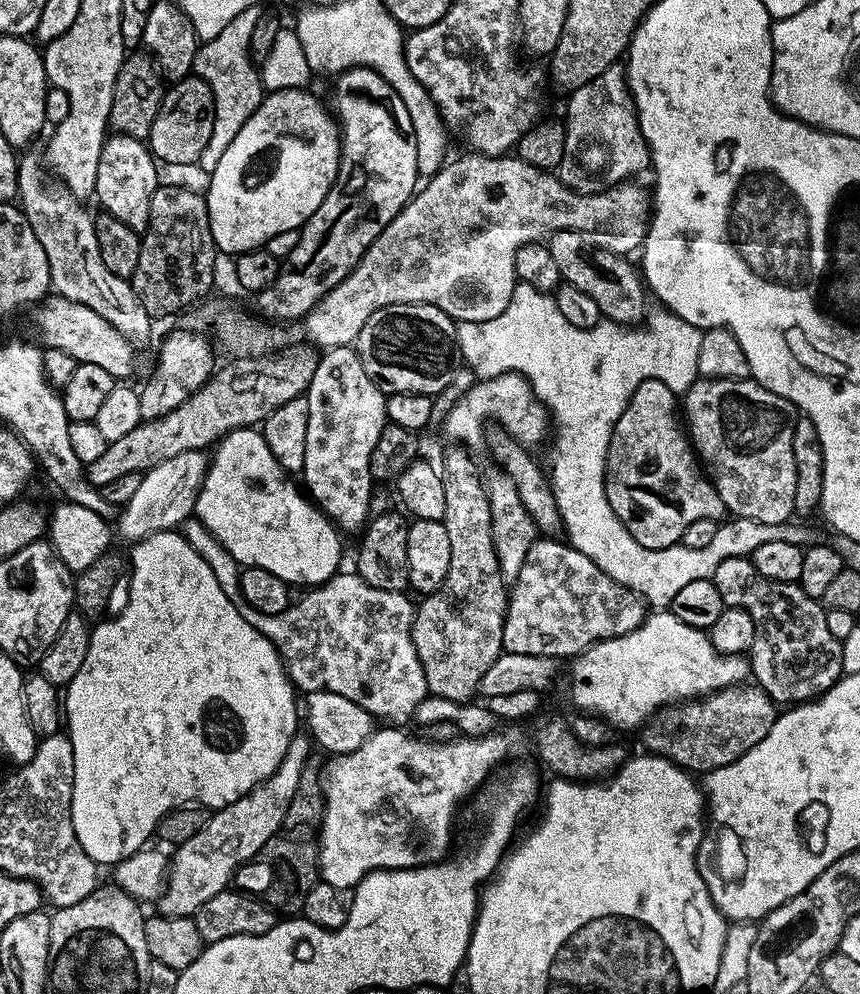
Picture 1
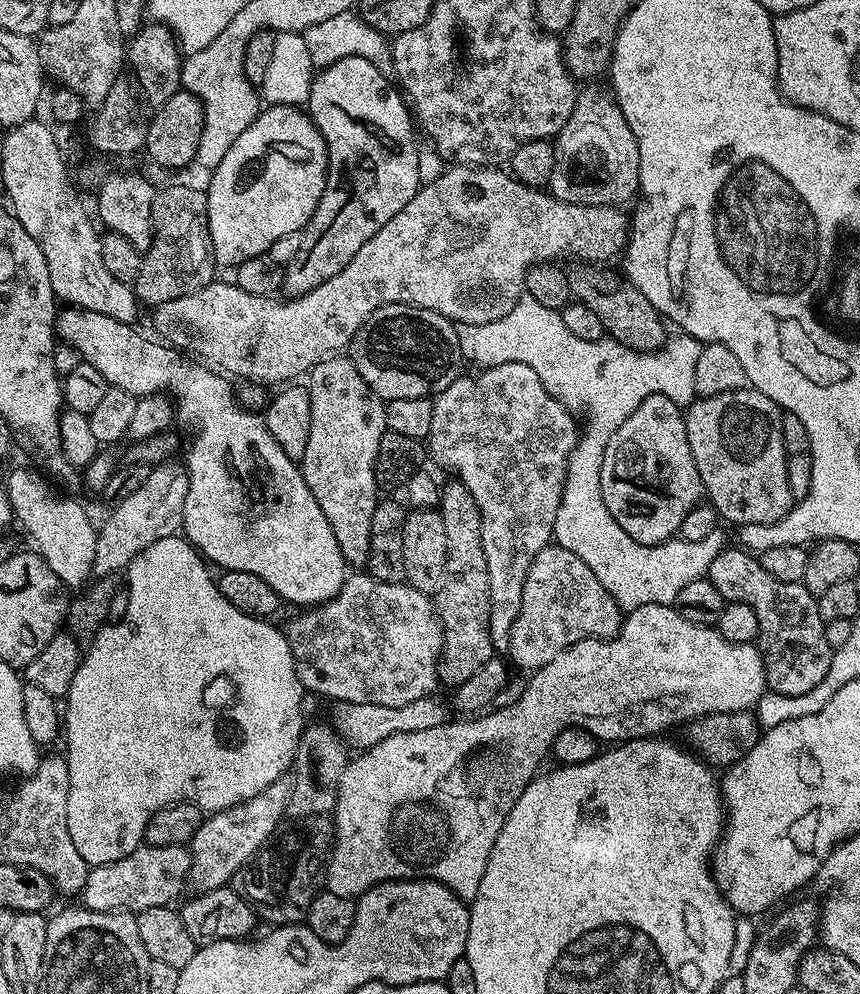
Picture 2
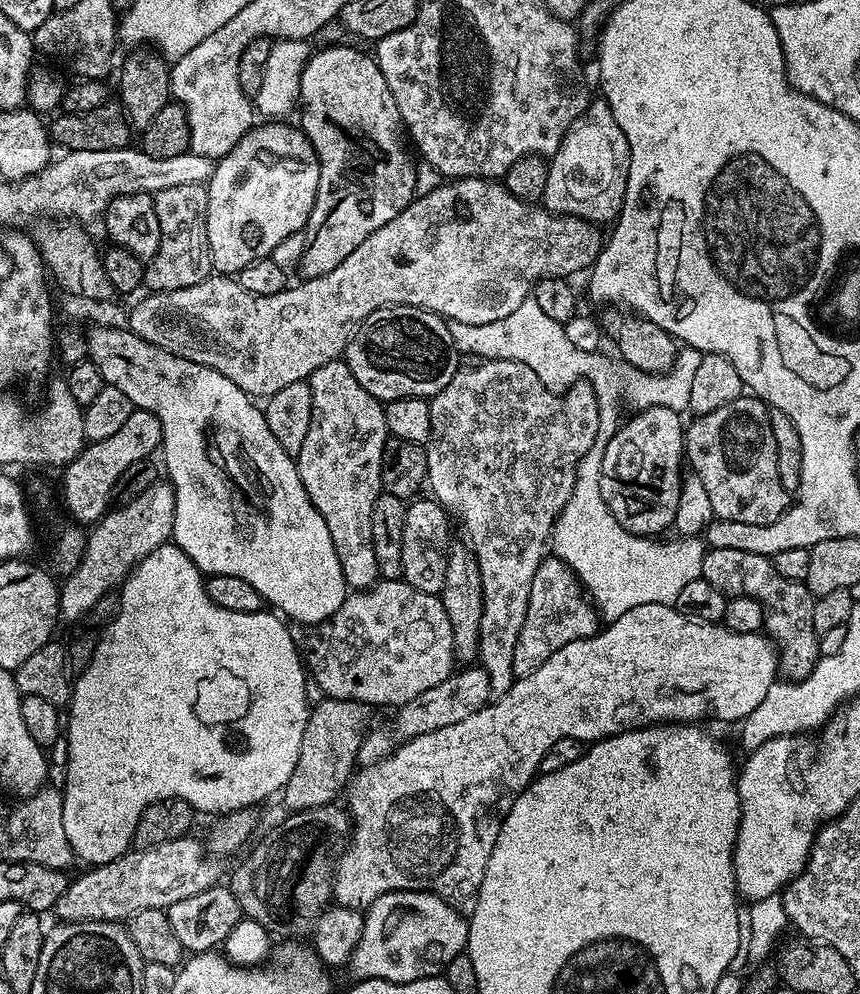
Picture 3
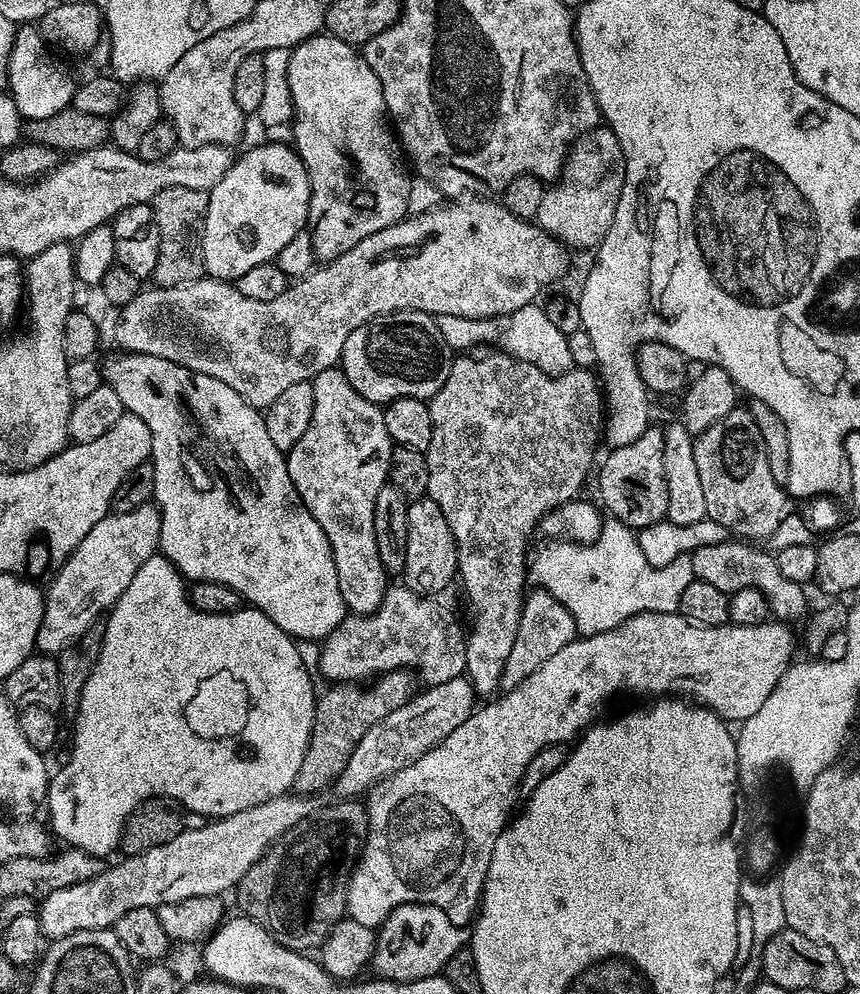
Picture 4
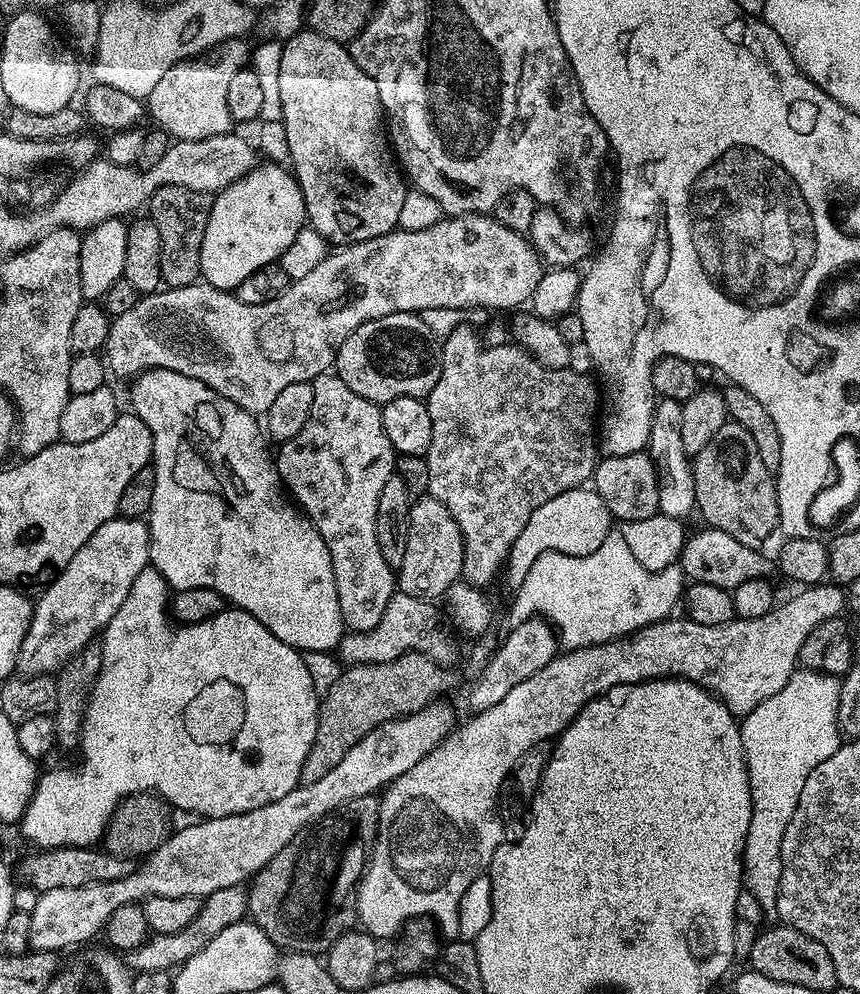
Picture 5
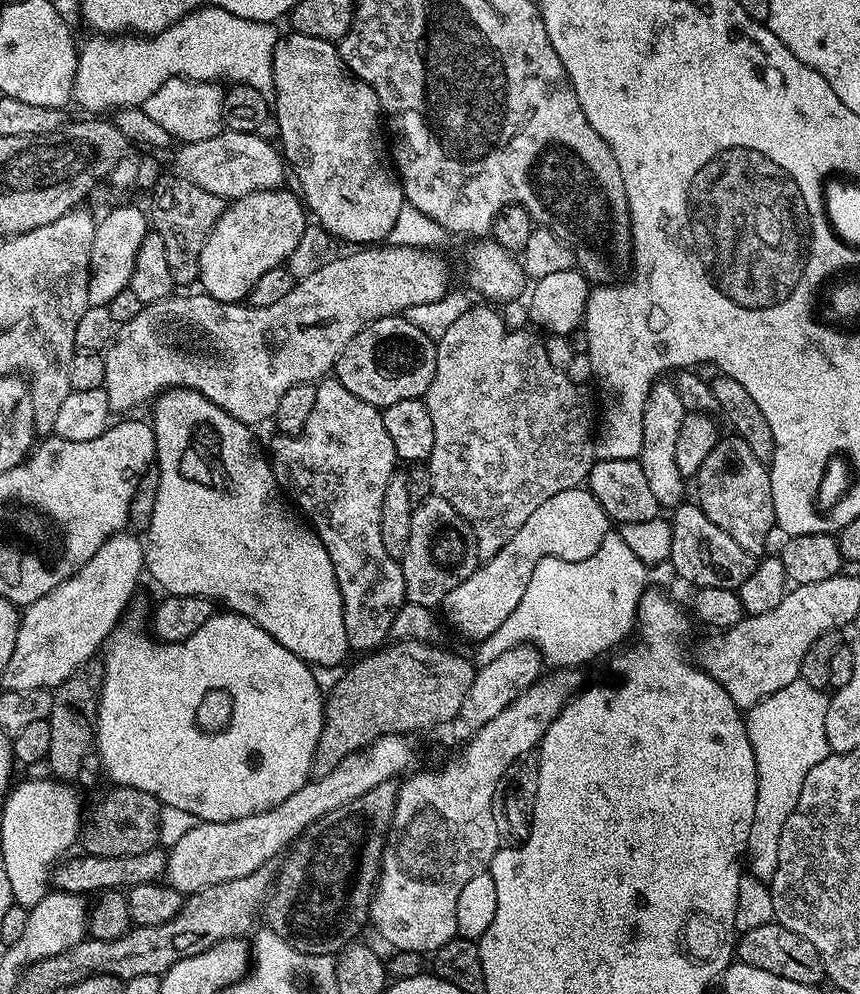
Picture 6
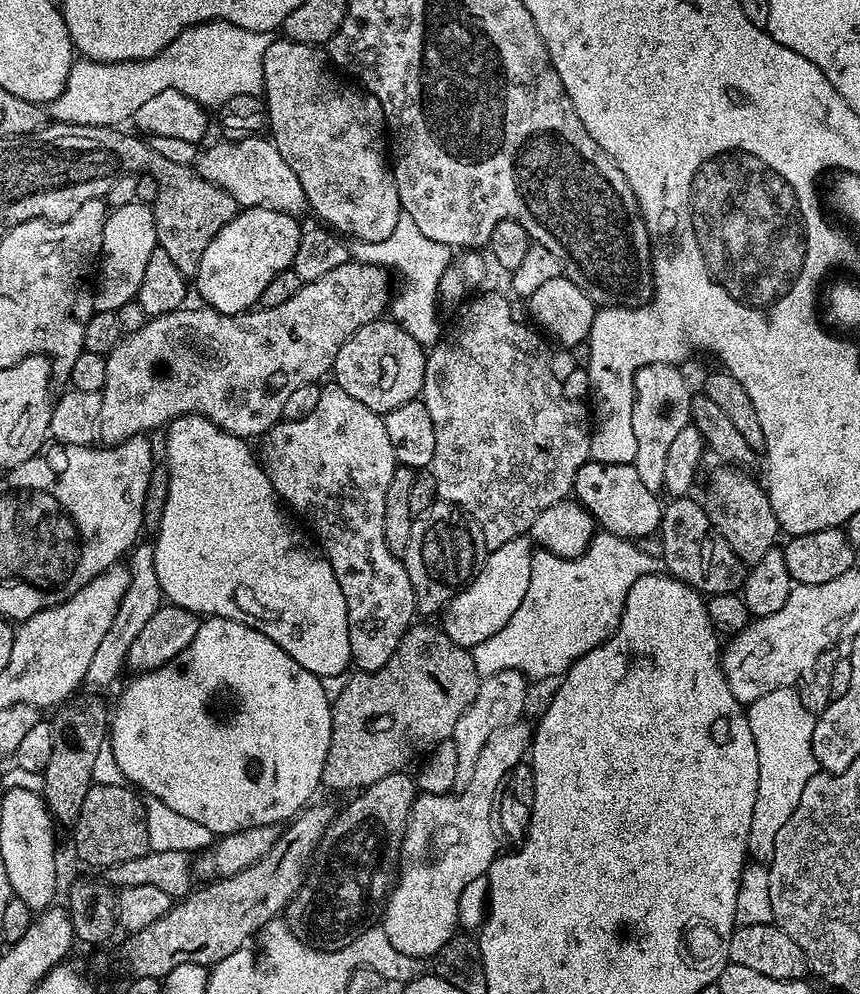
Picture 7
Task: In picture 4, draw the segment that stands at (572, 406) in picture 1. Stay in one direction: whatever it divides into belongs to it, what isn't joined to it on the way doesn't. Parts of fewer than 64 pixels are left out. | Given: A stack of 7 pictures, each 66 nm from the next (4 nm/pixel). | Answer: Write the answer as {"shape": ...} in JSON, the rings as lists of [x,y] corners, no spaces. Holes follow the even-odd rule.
{"shape":[[[533,302],[522,306],[522,310],[514,310],[509,316],[491,316],[476,318],[469,326],[462,326],[458,332],[457,347],[468,350],[471,344],[481,340],[484,344],[497,344],[501,353],[518,358],[522,362],[530,362],[538,366],[538,370],[559,374],[567,372],[570,367],[568,355],[568,337],[559,332],[547,318],[543,307]]]}

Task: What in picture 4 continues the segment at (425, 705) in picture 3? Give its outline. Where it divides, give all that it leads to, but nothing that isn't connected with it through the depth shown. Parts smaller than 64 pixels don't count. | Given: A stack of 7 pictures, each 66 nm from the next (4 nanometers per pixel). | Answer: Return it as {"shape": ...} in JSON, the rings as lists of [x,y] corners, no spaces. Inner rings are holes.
{"shape":[[[464,676],[450,678],[450,682],[434,684],[423,690],[425,692],[417,691],[412,699],[398,706],[398,710],[390,710],[386,718],[374,722],[374,726],[362,734],[362,742],[354,746],[354,754],[350,754],[342,774],[336,779],[334,792],[337,792],[337,797],[363,797],[373,784],[426,754],[434,745],[442,742],[442,738],[454,734],[454,730],[458,730],[458,726],[462,726],[462,722],[466,722],[474,710],[472,682]]]}

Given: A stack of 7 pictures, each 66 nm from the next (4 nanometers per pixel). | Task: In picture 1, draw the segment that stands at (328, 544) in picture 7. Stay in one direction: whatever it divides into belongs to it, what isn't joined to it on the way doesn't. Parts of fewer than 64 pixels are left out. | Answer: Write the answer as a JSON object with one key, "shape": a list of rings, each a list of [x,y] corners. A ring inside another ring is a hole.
{"shape":[[[349,346],[329,348],[321,355],[318,370],[314,370],[314,378],[310,378],[306,395],[310,402],[310,422],[306,422],[303,487],[316,507],[336,525],[337,529],[345,533],[346,531],[359,533],[370,519],[368,507],[372,504],[374,487],[370,474],[370,454],[374,454],[378,434],[382,434],[385,424],[388,423],[386,393],[374,382],[374,378],[370,378],[370,374],[366,374],[366,366],[362,366],[362,358],[358,358],[355,347]]]}

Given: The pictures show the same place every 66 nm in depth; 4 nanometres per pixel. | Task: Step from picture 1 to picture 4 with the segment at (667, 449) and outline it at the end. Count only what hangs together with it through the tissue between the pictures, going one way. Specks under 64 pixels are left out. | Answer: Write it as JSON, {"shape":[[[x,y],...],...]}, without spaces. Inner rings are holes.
{"shape":[[[649,426],[634,442],[621,448],[611,449],[600,468],[600,496],[604,499],[603,507],[609,508],[615,519],[622,521],[633,530],[639,530],[656,524],[666,517],[666,470],[662,466],[662,450],[664,449],[663,431],[656,426]]]}

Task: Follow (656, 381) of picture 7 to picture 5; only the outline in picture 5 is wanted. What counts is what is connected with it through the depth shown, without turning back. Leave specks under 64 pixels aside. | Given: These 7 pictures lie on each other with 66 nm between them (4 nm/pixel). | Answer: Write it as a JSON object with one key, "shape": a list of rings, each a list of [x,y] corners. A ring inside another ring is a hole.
{"shape":[[[657,399],[650,415],[652,425],[646,451],[652,458],[658,478],[658,512],[661,516],[684,520],[696,512],[696,495],[692,460],[686,446],[682,446],[682,403],[678,400]]]}

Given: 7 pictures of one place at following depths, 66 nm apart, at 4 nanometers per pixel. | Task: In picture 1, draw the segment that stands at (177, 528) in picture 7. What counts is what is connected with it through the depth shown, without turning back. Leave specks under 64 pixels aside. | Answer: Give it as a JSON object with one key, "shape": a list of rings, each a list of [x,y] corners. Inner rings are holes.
{"shape":[[[55,294],[44,297],[42,303],[35,309],[36,312],[36,336],[44,348],[63,350],[70,354],[77,364],[89,364],[90,366],[102,366],[106,374],[117,378],[128,378],[136,368],[136,352],[133,341],[126,339],[102,314],[90,310],[90,306],[82,306],[82,302],[70,302],[70,298],[62,298]],[[245,426],[226,433],[214,451],[196,499],[194,516],[237,564],[270,570],[270,574],[278,574],[290,586],[324,584],[341,571],[341,533],[298,484],[296,489],[292,481],[295,479],[270,454],[259,427]]]}

